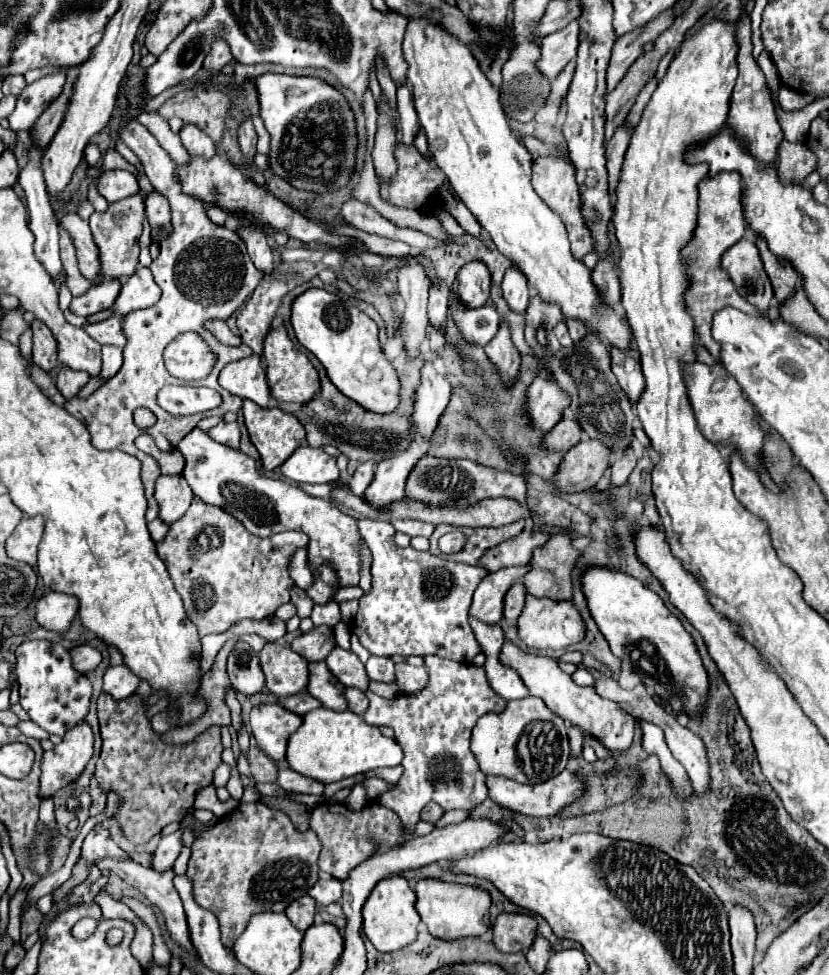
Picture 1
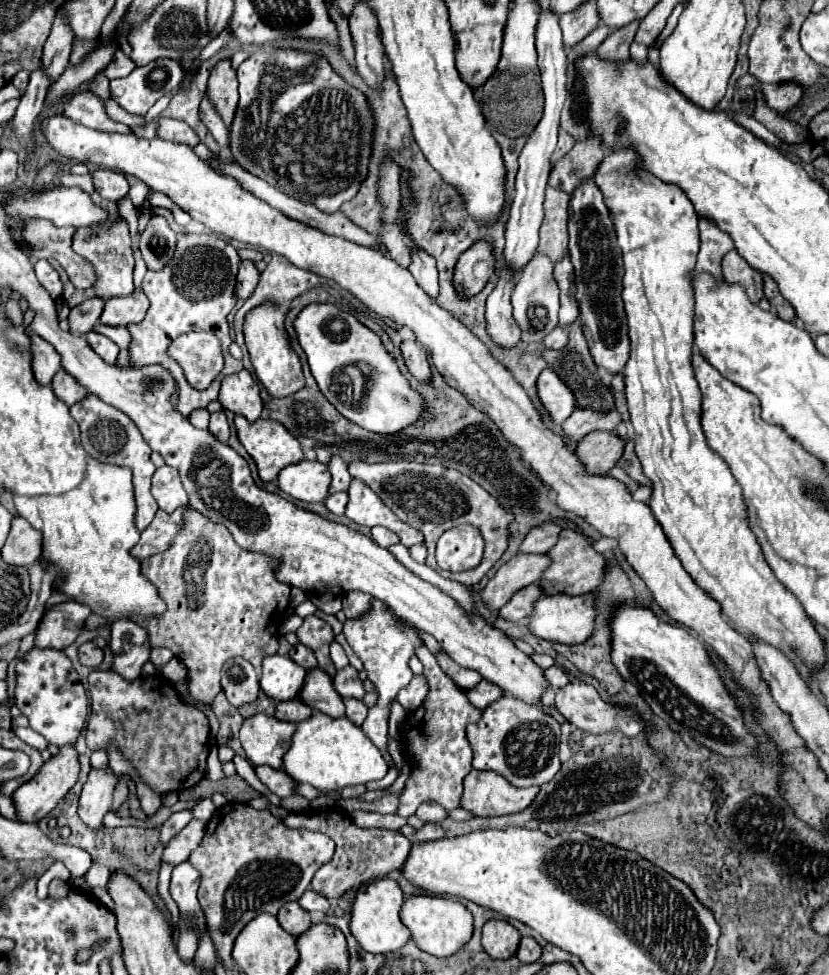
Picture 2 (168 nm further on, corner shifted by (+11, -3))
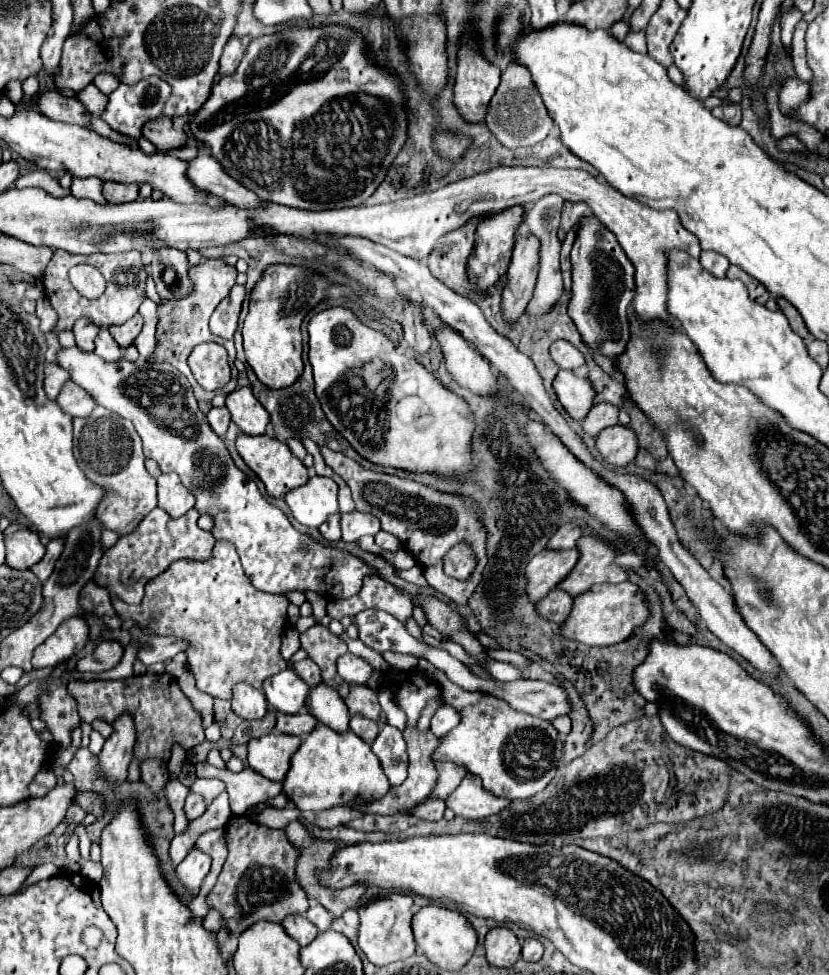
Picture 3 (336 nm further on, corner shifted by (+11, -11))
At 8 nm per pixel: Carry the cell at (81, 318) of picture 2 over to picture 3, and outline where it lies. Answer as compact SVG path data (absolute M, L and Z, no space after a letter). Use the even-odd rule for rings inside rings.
M82 317L82 319L76 321L76 325L74 325L72 331L74 331L74 335L76 335L76 345L78 345L80 349L84 349L84 351L94 351L94 337L96 337L98 331L100 331L100 327L98 327L94 321Z

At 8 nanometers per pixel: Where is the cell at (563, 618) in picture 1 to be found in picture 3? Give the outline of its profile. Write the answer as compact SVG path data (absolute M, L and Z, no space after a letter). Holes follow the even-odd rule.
M624 581L618 585L592 585L588 593L574 597L570 615L560 623L560 633L564 639L584 643L588 647L606 647L624 641L628 635L632 635L634 627L646 621L646 617L646 599L634 583Z

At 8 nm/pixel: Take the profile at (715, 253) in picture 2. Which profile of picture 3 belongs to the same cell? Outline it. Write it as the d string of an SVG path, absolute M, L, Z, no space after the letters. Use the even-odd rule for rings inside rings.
M702 251L702 257L700 257L700 263L702 267L714 275L714 277L724 277L726 275L726 269L728 269L728 259L716 251Z

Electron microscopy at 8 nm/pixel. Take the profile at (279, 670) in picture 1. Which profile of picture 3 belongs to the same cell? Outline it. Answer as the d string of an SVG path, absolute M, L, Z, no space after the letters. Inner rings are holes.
M290 667L268 677L262 685L262 691L266 695L268 705L288 715L298 713L308 697L308 685Z

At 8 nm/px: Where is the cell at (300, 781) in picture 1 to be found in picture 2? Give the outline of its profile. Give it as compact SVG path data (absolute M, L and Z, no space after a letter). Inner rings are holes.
M254 767L256 771L256 777L278 797L290 797L294 793L294 781L284 773L284 771L278 771L278 769L272 769L272 767Z

